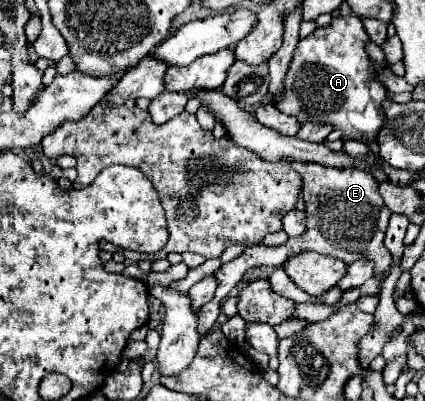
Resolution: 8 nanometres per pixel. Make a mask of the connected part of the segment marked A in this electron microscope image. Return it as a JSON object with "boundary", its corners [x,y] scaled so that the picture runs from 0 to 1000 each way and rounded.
{"boundary":[[[800,40],[762,70],[744,70],[729,90],[706,95],[682,155],[682,185],[668,209],[649,269],[696,289],[706,304],[744,299],[805,324],[819,349],[885,349],[899,309],[899,249],[908,214],[885,200],[885,175],[856,125],[866,85],[842,40]]]}

